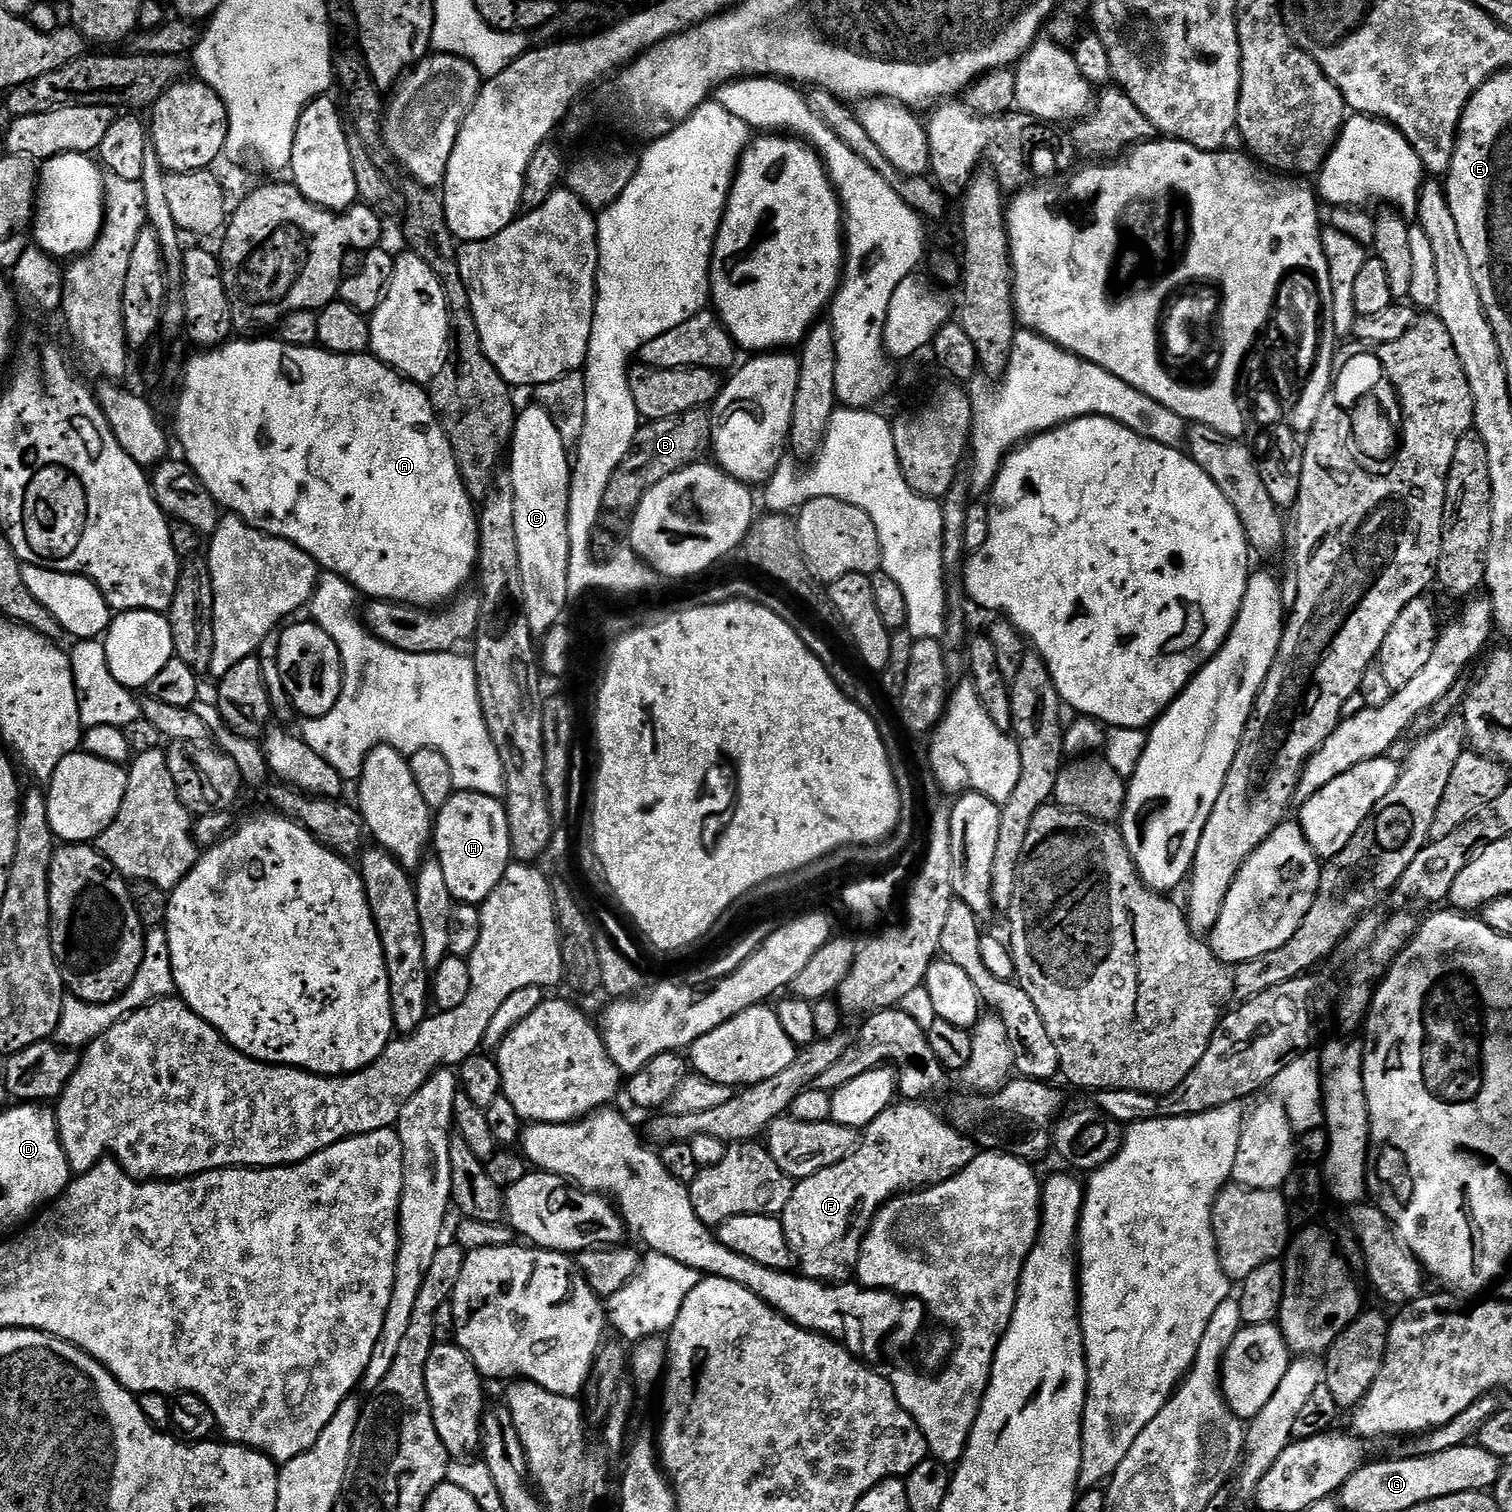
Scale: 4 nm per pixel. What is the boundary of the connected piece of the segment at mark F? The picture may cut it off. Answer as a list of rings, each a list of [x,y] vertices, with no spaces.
[[[904,1100],[882,1110],[863,1129],[856,1148],[845,1160],[818,1170],[793,1187],[782,1223],[799,1275],[821,1282],[847,1281],[860,1257],[864,1235],[883,1205],[893,1196],[954,1178],[977,1154],[973,1137],[953,1128],[928,1102]]]

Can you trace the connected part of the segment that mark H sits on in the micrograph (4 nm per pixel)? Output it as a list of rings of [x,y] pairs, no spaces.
[[[456,792],[448,799],[446,806],[442,806],[434,816],[434,852],[435,859],[439,860],[442,866],[442,875],[446,878],[446,886],[450,886],[450,894],[453,901],[461,904],[483,905],[488,895],[496,889],[502,882],[502,878],[506,874],[509,864],[513,863],[512,847],[510,846],[510,826],[508,825],[508,815],[504,809],[503,803],[497,797],[487,796],[486,794],[478,794],[477,792]]]

